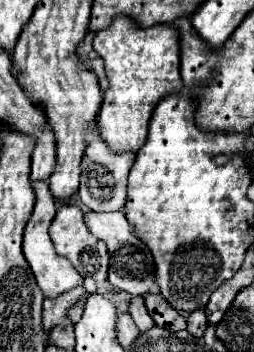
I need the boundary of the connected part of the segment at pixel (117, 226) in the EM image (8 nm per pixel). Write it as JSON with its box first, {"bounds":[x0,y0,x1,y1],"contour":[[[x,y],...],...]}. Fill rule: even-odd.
{"bounds":[85,210,159,296],"contour":[[[121,210],[117,212],[85,212],[85,224],[87,228],[107,244],[109,250],[109,284],[129,292],[133,296],[143,296],[143,294],[157,294],[159,286],[155,284],[155,264],[153,256],[147,250],[147,246],[135,236],[131,224],[125,220],[125,214]]]}

